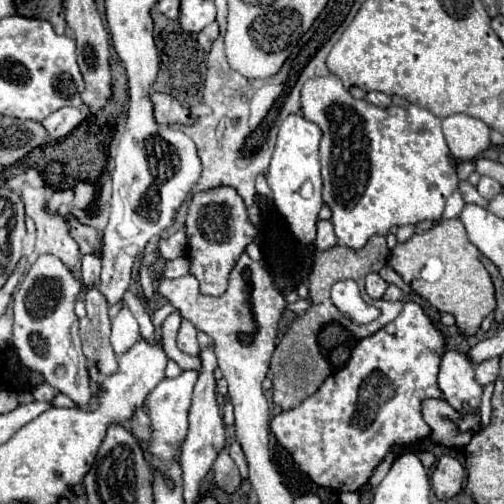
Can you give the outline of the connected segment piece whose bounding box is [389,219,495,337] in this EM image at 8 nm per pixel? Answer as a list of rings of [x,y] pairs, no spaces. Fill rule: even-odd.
[[[447,219],[423,233],[415,233],[405,243],[397,243],[389,255],[389,265],[437,311],[451,313],[457,329],[465,337],[471,337],[479,331],[481,321],[495,309],[495,289],[479,255],[479,249],[467,239],[463,223],[459,219]],[[429,259],[433,259],[433,265],[427,265]]]

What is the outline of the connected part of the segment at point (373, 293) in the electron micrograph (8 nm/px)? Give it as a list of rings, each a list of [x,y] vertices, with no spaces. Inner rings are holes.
[[[369,273],[365,277],[365,291],[367,291],[367,295],[371,299],[381,299],[383,293],[385,293],[385,289],[387,289],[387,283],[377,273]]]

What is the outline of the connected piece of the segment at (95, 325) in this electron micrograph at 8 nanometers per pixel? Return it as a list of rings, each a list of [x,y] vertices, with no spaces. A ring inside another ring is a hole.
[[[97,285],[85,289],[85,303],[87,317],[81,319],[83,353],[91,355],[97,361],[97,367],[103,375],[111,375],[117,369],[117,357],[109,343],[109,303]]]

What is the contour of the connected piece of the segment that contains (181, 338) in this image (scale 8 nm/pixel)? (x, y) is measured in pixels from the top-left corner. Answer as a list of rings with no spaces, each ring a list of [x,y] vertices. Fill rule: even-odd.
[[[183,319],[183,323],[181,323],[179,335],[177,335],[177,345],[187,355],[199,355],[199,351],[201,351],[199,343],[197,343],[197,329],[187,319]]]

